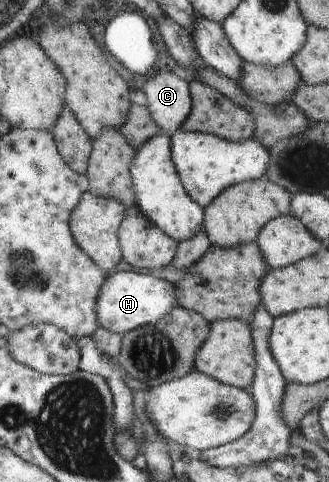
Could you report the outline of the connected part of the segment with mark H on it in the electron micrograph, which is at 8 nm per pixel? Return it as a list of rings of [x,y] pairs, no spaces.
[[[135,271],[116,272],[107,276],[96,298],[96,322],[100,328],[122,336],[146,324],[156,324],[178,304],[176,288],[170,282]]]

